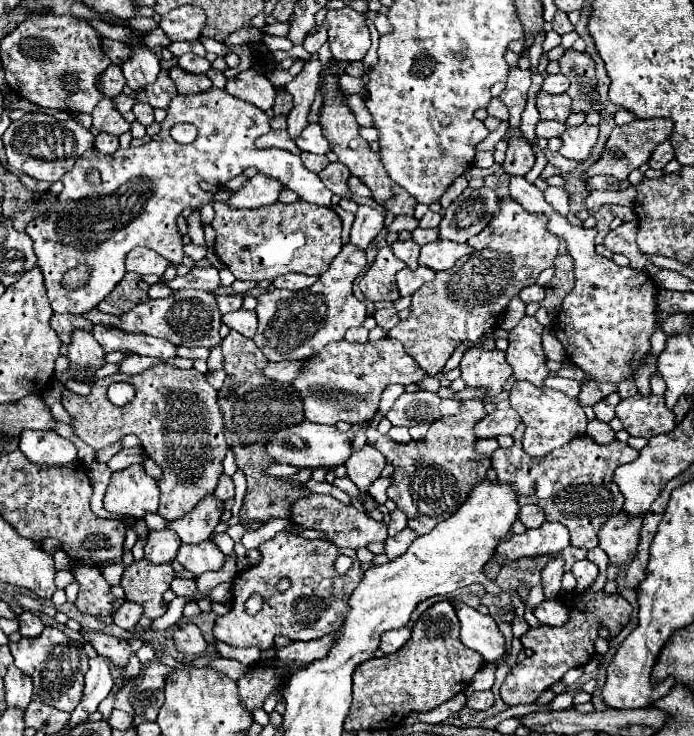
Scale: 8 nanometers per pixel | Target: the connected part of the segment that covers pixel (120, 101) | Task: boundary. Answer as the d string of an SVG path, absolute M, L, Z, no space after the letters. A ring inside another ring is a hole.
M120 93L120 95L114 97L114 105L116 105L116 109L118 109L122 115L124 115L126 111L130 111L130 109L134 107L134 103L136 103L136 101L134 101L132 97L124 95L124 93Z

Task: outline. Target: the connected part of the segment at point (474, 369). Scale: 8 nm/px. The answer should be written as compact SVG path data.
M472 345L460 363L462 379L468 387L488 389L488 397L494 397L504 391L506 379L512 375L512 367L506 361L506 353L500 349L484 349Z

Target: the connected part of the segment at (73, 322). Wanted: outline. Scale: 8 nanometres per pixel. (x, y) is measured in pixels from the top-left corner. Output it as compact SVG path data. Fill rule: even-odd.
M54 313L50 319L50 327L58 333L58 337L62 339L64 345L70 343L70 335L74 329L90 329L92 323L88 323L88 319L84 319L82 315L60 315Z

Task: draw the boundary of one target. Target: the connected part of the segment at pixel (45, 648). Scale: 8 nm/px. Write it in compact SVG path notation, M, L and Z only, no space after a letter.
M48 625L38 637L22 637L18 643L10 643L10 651L14 655L14 665L32 677L34 691L44 703L68 713L76 709L84 691L84 671L88 671L88 657L80 641Z

